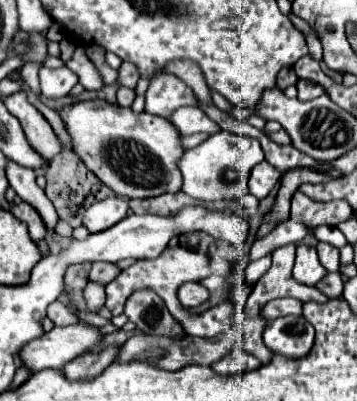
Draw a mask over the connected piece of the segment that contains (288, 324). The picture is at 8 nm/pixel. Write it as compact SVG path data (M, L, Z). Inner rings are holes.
M281 316L265 324L263 340L273 354L301 358L313 346L315 330L303 316Z

